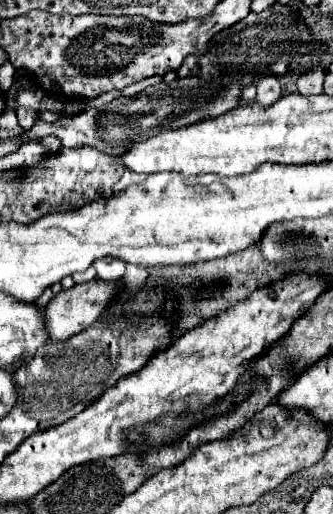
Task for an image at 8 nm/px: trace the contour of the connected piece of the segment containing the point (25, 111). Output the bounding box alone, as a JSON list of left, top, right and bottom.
[16,106,38,130]

